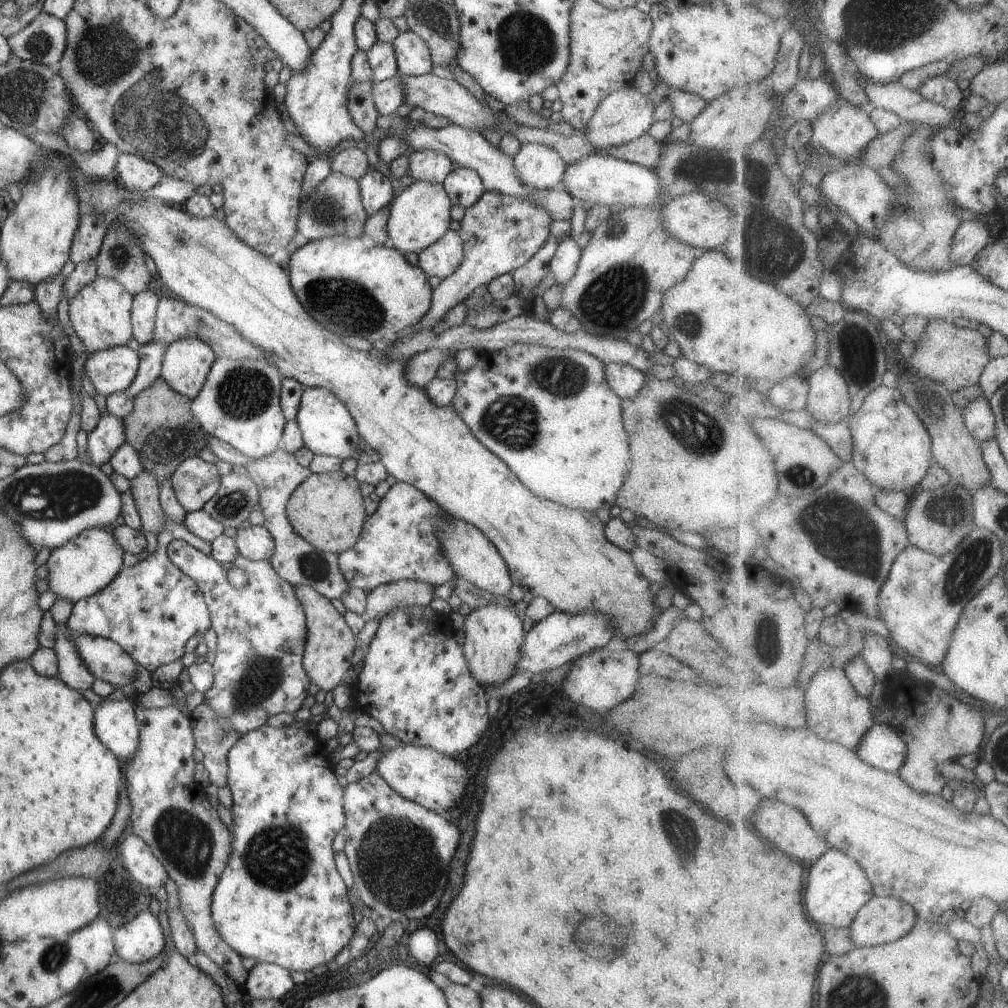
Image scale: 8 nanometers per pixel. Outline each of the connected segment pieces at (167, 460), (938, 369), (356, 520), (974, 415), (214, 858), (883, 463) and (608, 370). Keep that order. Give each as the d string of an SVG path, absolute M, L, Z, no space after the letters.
M161 377L134 397L133 402L133 412L121 419L125 426L125 443L136 450L143 469L161 484L170 480L182 462L197 457L197 452L205 448L208 435L191 414L191 400L169 388Z
M942 318L932 321L922 340L918 342L918 352L909 362L920 375L945 384L953 393L974 385L980 385L988 364L992 362L991 343L980 330L958 327L951 320Z
M342 471L312 473L302 482L287 501L287 518L292 529L314 549L336 555L354 547L360 539L367 514L360 483Z
M987 395L974 400L965 410L968 428L983 444L997 435L997 417Z
M141 694L133 697L135 714L140 728L140 741L136 755L126 762L127 792L132 804L128 832L139 836L151 848L152 854L164 866L170 879L178 888L180 908L186 914L186 920L194 934L197 950L202 950L206 956L212 958L220 966L228 978L237 985L243 985L247 979L247 971L242 965L242 957L224 942L220 936L214 920L212 920L211 900L214 887L224 872L225 866L232 854L232 834L222 823L216 808L210 804L204 788L195 781L196 750L195 737L189 716L174 705L164 708L143 708L140 704Z
M882 385L867 398L862 410L851 414L856 448L852 462L882 490L906 490L916 493L935 464L935 443L920 414L908 405L898 388Z
M608 363L605 365L605 375L608 386L621 400L634 398L647 380L643 372L622 363Z

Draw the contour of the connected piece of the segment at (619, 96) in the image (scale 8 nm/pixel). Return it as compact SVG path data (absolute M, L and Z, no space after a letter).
M632 84L613 91L600 102L588 127L585 127L585 138L590 145L596 146L597 149L607 149L638 139L640 136L647 134L654 124L655 108L650 101L649 94L642 94Z

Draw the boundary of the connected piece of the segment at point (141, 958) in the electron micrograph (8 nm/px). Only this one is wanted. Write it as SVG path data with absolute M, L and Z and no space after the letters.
M149 909L139 912L124 926L114 928L114 952L124 962L148 962L162 954L164 947L164 932L158 917Z

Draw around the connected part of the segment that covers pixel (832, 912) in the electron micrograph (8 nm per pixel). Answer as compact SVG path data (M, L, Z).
M836 848L814 864L816 866L809 872L808 912L824 928L827 925L844 929L851 927L859 912L876 896L875 885L872 884L867 870L846 852Z

